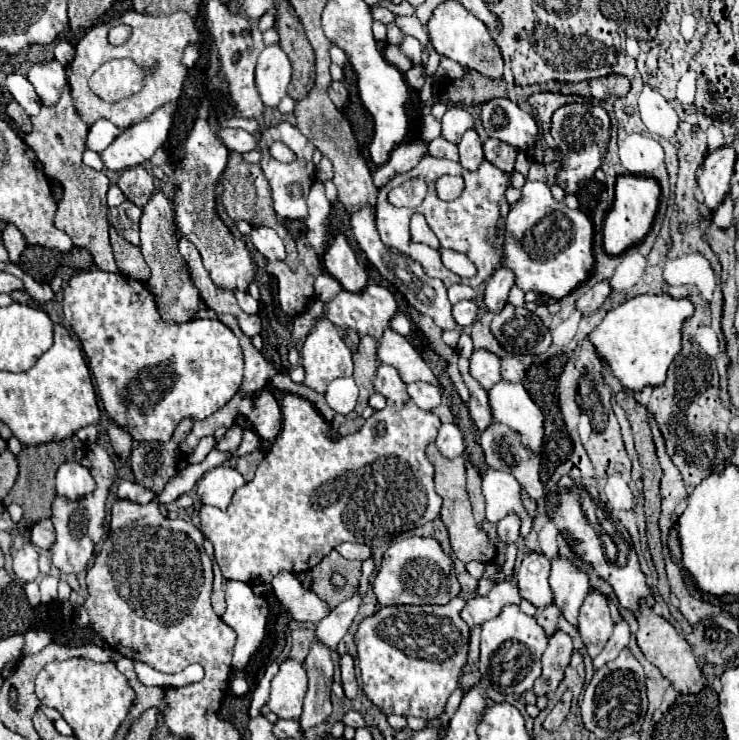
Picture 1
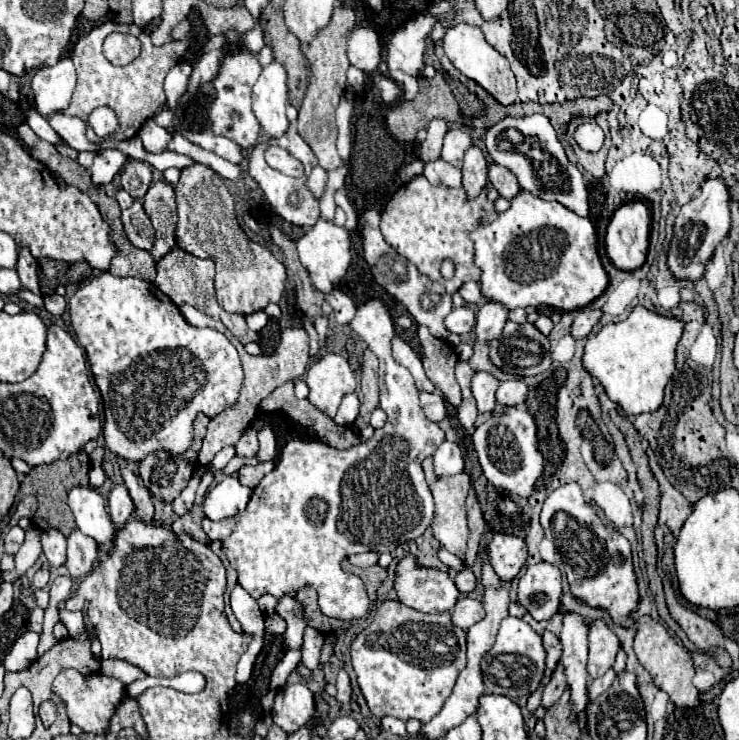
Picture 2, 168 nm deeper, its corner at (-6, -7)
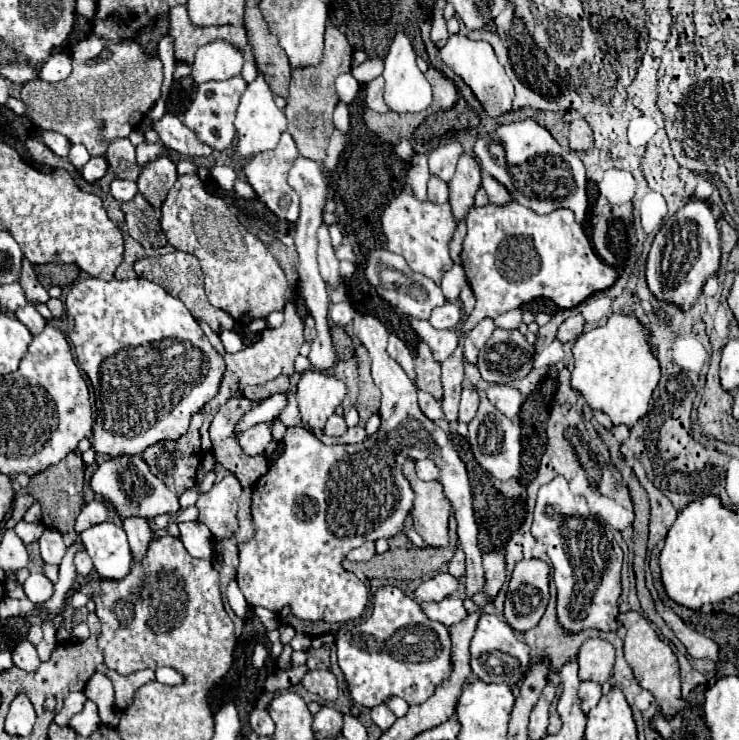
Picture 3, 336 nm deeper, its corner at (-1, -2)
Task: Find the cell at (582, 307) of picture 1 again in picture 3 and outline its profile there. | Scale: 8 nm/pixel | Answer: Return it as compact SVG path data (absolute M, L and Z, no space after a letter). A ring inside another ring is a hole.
M570 316L570 318L566 318L566 320L562 322L562 326L558 328L556 338L564 344L564 342L568 342L568 340L576 340L576 338L582 334L582 330L584 330L584 320L582 320L582 316Z

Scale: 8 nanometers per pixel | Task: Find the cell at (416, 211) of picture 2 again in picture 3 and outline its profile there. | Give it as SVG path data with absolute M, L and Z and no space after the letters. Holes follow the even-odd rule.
M406 186L384 210L382 228L386 234L386 248L394 254L400 254L412 272L418 272L438 284L444 272L448 272L454 266L448 254L448 242L456 230L456 220L452 218L448 202L420 202L410 194L410 188Z

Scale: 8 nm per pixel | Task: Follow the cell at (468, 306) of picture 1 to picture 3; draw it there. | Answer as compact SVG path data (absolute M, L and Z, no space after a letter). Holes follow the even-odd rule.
M446 302L444 306L432 310L428 322L430 322L434 328L438 328L438 330L452 330L452 328L458 326L460 316L462 316L462 310L460 310L456 304Z

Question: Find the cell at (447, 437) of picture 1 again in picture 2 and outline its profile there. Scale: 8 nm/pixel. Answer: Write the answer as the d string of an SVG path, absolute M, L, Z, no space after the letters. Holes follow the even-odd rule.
M451 441L441 443L439 449L435 451L433 459L435 459L435 473L443 475L443 477L461 473L463 467L465 467L465 459L463 459L459 445L451 443Z

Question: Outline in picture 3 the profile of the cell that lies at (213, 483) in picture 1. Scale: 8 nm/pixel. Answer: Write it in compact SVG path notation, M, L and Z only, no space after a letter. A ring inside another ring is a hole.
M228 474L222 480L218 480L208 494L202 494L198 498L198 522L210 528L216 542L224 542L236 534L236 508L240 494L242 486L238 478L234 474Z

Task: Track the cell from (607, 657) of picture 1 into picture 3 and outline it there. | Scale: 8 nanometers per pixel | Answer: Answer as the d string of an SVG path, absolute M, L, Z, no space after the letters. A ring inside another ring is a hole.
M582 682L578 688L578 698L580 698L580 708L584 714L588 714L600 700L602 692L600 692L600 684L594 682Z

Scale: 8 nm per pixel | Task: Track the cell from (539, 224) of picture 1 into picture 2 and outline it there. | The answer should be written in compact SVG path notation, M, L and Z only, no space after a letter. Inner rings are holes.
M519 191L511 207L491 223L483 223L475 233L475 265L481 273L481 291L489 301L499 301L507 309L549 305L561 311L587 307L609 285L609 277L597 255L597 231L587 217L579 217L557 201L543 201L533 193Z

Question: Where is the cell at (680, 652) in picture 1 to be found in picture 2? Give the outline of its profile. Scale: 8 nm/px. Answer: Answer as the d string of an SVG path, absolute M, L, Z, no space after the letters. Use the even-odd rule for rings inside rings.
M649 615L645 617L637 617L635 619L635 625L637 625L637 635L635 635L635 653L637 653L637 659L641 661L641 665L651 673L653 677L653 683L667 691L671 695L671 701L677 705L677 707L695 707L699 705L699 691L695 685L691 685L691 679L695 675L695 667L693 667L693 659L689 657L689 651L685 647L681 647L669 633L667 629L651 619Z

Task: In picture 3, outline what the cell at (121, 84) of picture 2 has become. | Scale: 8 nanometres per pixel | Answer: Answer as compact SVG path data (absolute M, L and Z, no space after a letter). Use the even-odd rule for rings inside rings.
M88 36L76 44L72 64L72 74L66 80L58 84L28 82L22 86L20 98L26 104L26 116L38 128L60 132L72 144L84 144L90 156L102 156L112 140L128 138L160 98L162 62L158 56L148 56L134 40L114 44ZM102 48L110 52L108 58L100 58ZM88 58L94 60L92 66L84 64Z

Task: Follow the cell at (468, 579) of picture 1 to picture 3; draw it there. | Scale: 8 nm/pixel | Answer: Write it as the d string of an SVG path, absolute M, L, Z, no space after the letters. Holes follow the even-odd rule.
M456 548L452 560L448 562L448 572L456 578L462 578L464 576L464 552L460 548Z

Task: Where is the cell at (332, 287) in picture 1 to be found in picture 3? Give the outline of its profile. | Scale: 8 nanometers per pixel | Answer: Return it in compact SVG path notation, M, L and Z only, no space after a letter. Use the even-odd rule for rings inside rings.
M340 302L330 306L330 320L336 326L346 326L352 322L352 318L354 318L354 308L350 306L350 302Z

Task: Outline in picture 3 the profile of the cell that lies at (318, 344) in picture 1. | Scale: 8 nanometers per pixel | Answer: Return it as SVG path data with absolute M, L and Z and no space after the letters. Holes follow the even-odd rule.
M308 370L298 380L298 410L306 430L322 430L326 420L344 400L344 382L332 378L330 372Z

